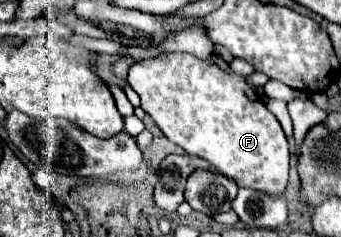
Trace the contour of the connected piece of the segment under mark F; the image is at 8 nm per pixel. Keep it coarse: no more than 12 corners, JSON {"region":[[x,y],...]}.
{"region":[[218,57],[134,63],[160,131],[240,187],[288,183],[288,139]]}

